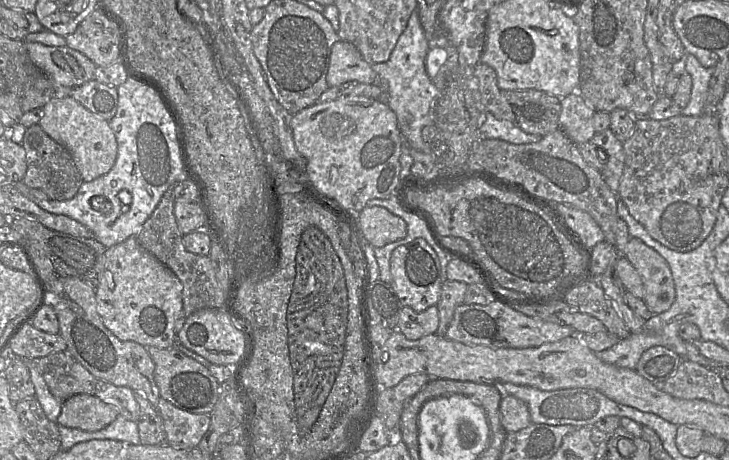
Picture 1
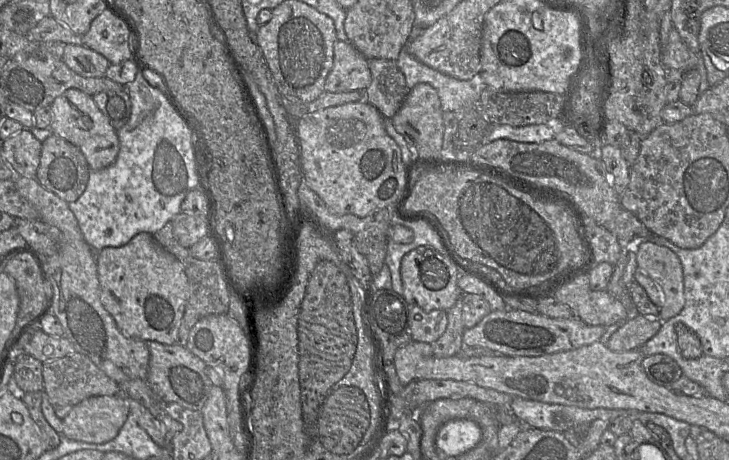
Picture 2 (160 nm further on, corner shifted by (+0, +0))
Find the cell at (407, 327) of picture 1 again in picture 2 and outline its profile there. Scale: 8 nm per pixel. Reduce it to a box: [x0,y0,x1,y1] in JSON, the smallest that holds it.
[408,306,447,344]

